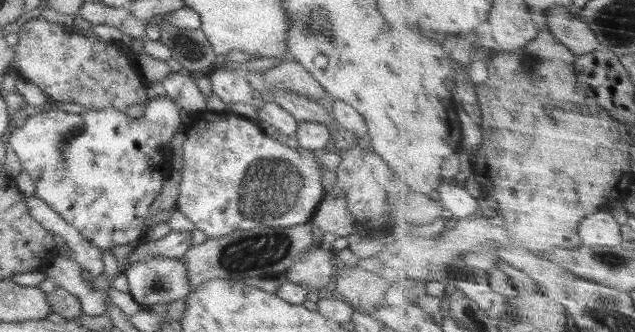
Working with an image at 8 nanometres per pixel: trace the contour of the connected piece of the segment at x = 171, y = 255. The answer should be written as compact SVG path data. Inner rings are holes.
M169 232L167 236L153 242L138 245L133 252L133 256L128 259L129 268L143 260L143 258L151 258L151 256L161 256L171 260L181 260L183 255L192 245L192 235L190 232Z

